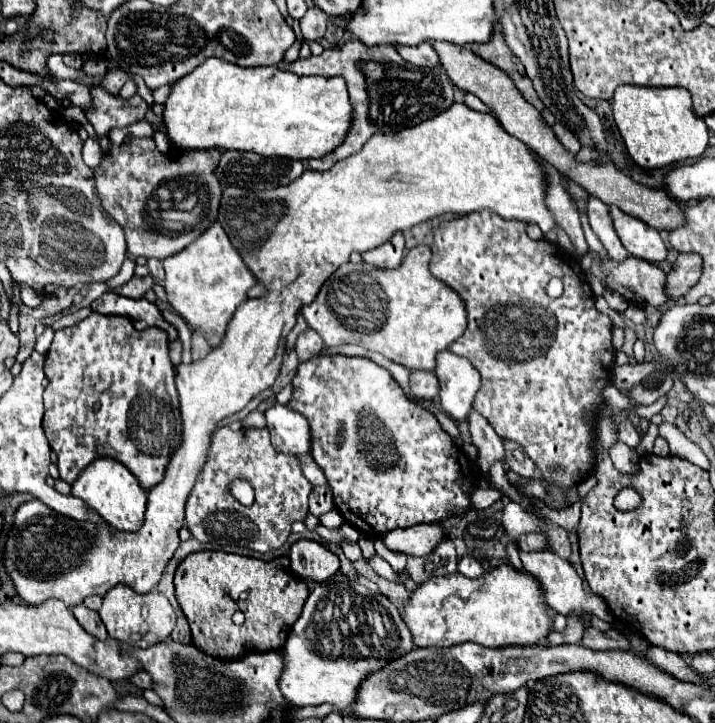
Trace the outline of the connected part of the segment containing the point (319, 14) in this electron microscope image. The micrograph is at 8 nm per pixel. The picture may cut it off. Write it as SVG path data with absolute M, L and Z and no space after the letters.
M309 5L309 11L299 23L301 23L301 35L305 41L321 41L329 23L329 15L317 9L315 5Z

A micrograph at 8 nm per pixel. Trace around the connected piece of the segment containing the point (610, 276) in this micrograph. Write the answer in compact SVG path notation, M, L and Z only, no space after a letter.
M633 255L625 261L601 259L601 271L607 277L607 287L619 291L629 303L643 307L661 307L667 303L665 273L645 259L637 259Z

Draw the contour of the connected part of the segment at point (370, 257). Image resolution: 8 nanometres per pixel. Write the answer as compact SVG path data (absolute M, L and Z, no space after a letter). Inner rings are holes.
M395 233L389 241L385 241L385 245L365 251L363 261L373 267L397 267L403 261L403 253L405 253L403 233Z

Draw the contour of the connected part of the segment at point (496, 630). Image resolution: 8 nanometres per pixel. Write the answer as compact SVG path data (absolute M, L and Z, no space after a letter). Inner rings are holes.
M501 563L493 571L469 579L461 573L449 577L433 577L419 585L405 603L403 621L413 633L417 647L453 647L473 641L483 647L535 645L545 639L551 627L551 617L545 613L543 591L529 573L519 573L511 565Z

